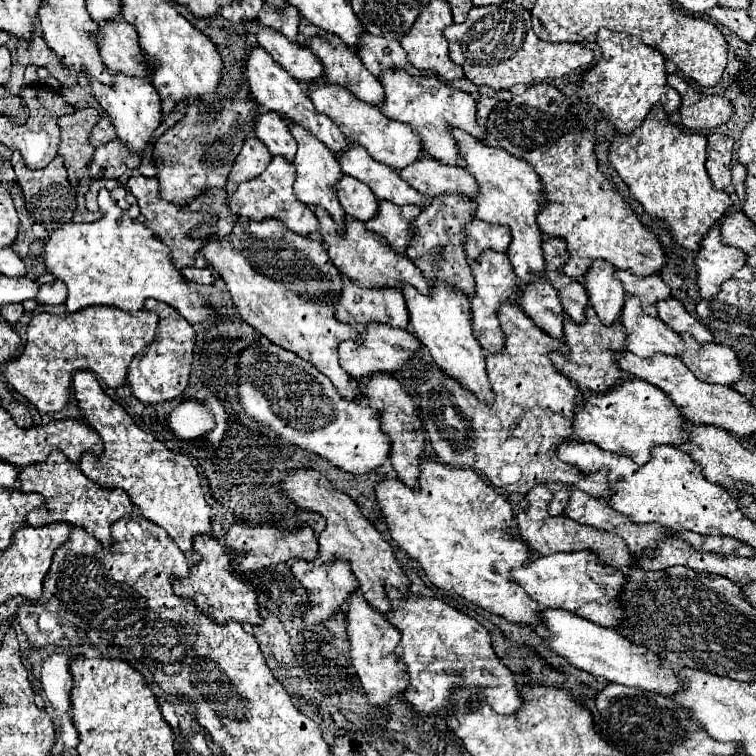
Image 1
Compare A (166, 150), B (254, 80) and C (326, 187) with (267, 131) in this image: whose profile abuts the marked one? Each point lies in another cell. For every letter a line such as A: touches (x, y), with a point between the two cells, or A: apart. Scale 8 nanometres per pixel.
A: touches (254, 120)
B: touches (275, 112)
C: touches (293, 139)

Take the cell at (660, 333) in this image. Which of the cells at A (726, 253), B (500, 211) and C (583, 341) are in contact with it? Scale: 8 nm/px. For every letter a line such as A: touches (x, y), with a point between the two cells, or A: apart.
A: apart
B: apart
C: touches (624, 333)

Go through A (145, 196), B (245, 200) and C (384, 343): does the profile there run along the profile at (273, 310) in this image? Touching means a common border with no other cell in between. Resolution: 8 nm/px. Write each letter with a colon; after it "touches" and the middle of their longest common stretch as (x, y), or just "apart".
A: touches (202, 245)
B: touches (277, 219)
C: touches (338, 355)

